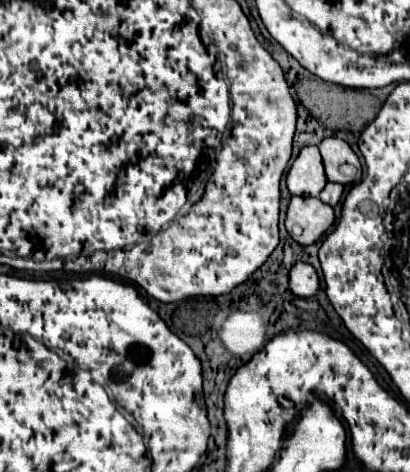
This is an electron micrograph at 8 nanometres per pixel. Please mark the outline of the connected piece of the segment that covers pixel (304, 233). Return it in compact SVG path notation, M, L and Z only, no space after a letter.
M292 197L286 213L286 229L300 245L312 245L334 225L334 209L318 197Z

